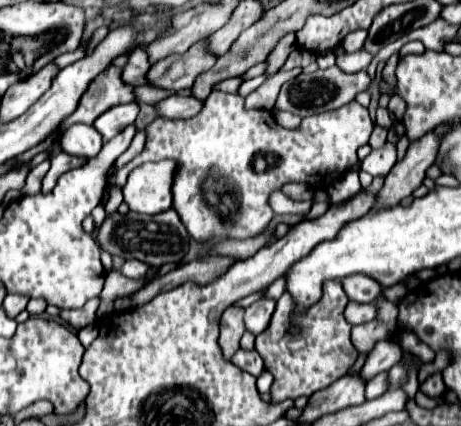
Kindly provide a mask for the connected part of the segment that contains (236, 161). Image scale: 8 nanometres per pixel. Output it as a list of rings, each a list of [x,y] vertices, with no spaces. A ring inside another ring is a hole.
[[[213,91],[199,115],[191,119],[157,117],[145,131],[145,149],[129,163],[129,169],[147,161],[179,161],[181,167],[173,183],[173,209],[179,213],[189,235],[205,243],[213,239],[249,239],[261,235],[275,215],[269,205],[269,195],[285,183],[305,183],[313,191],[333,185],[355,165],[357,149],[369,143],[373,121],[365,107],[351,101],[335,111],[303,119],[297,129],[283,129],[273,121],[269,111],[247,111],[243,97]],[[207,177],[213,179],[217,189],[221,189],[225,181],[231,183],[235,199],[221,199],[223,219],[203,197],[201,185]]]

